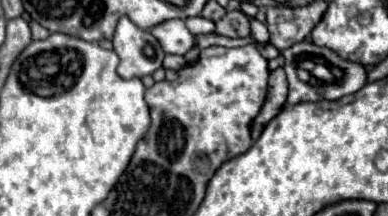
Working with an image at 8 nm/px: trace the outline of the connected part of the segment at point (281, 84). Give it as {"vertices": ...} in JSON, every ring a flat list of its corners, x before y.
{"vertices":[[279,67,279,69,271,71,271,75,269,75,267,101,265,101,261,113,251,123,251,137,253,137,253,141,261,135,263,127,281,111,281,107,285,105,285,99,287,99,287,77,285,77,285,71]]}

